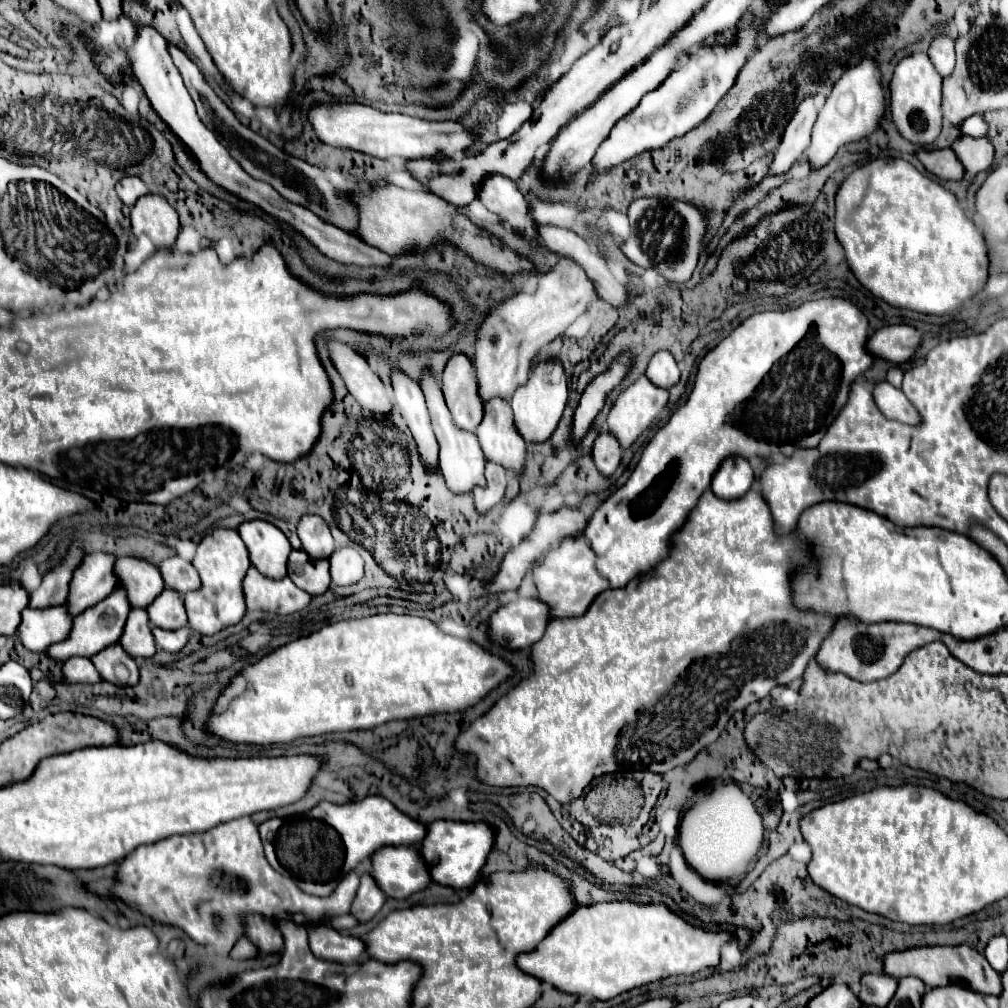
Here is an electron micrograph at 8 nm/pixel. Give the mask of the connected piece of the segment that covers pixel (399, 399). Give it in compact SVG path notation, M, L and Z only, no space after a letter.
M395 372L391 380L393 380L395 406L401 412L403 420L407 422L417 442L419 462L427 474L437 474L439 472L439 444L435 440L433 428L429 422L423 390L419 384L415 384L411 378L407 378L401 372Z

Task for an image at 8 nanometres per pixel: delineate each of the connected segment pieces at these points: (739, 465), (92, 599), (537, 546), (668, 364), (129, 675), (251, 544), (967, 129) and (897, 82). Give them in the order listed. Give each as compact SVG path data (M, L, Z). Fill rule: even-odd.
M743 458L725 460L711 480L711 490L723 500L741 498L749 492L753 484L753 470Z
M97 552L87 554L79 568L75 568L67 596L67 612L71 616L77 616L85 608L95 606L117 586L113 576L113 562L115 556Z
M563 506L563 508L555 510L555 512L541 512L539 518L537 518L537 524L535 524L535 528L533 528L533 532L529 534L529 538L523 540L517 548L511 548L511 550L505 554L499 574L497 574L497 576L491 580L491 584L489 584L489 592L517 590L519 584L521 584L521 580L523 580L523 576L525 576L525 572L527 572L527 568L529 568L529 564L535 562L557 538L561 538L561 536L575 536L579 530L583 530L587 518L589 518L587 514L583 514L583 512L575 510L575 508L567 508L567 506Z
M657 352L649 366L647 366L647 372L645 376L657 386L657 388L663 388L663 390L669 390L673 388L679 378L681 378L681 372L675 364L675 358L669 354L669 352Z
M111 644L109 648L91 656L91 662L95 664L95 668L103 676L103 680L107 680L111 684L133 686L139 680L137 662L119 644ZM123 670L125 670L125 676L121 674Z
M251 520L243 522L237 532L249 550L251 566L259 568L263 576L275 576L275 580L279 580L279 576L287 576L291 544L277 526L265 520Z
M971 116L971 118L963 120L963 124L959 124L957 128L961 134L969 134L969 136L985 136L987 134L983 116Z
M915 52L903 58L893 72L891 116L901 136L917 146L933 144L941 132L941 80L943 78L939 76L939 72L935 72L935 66L931 66L931 58L925 52Z

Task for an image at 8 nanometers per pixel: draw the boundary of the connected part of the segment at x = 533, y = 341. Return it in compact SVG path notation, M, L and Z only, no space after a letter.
M561 258L555 268L539 278L539 288L533 294L521 292L519 296L513 296L497 306L483 322L475 344L475 366L481 400L511 400L513 392L529 380L531 358L541 350L541 346L563 334L593 300L595 288L585 276L583 268L569 258Z

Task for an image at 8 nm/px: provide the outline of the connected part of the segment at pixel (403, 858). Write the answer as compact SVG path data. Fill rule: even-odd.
M417 846L411 848L379 848L373 856L375 882L389 898L409 898L431 884L429 868Z

